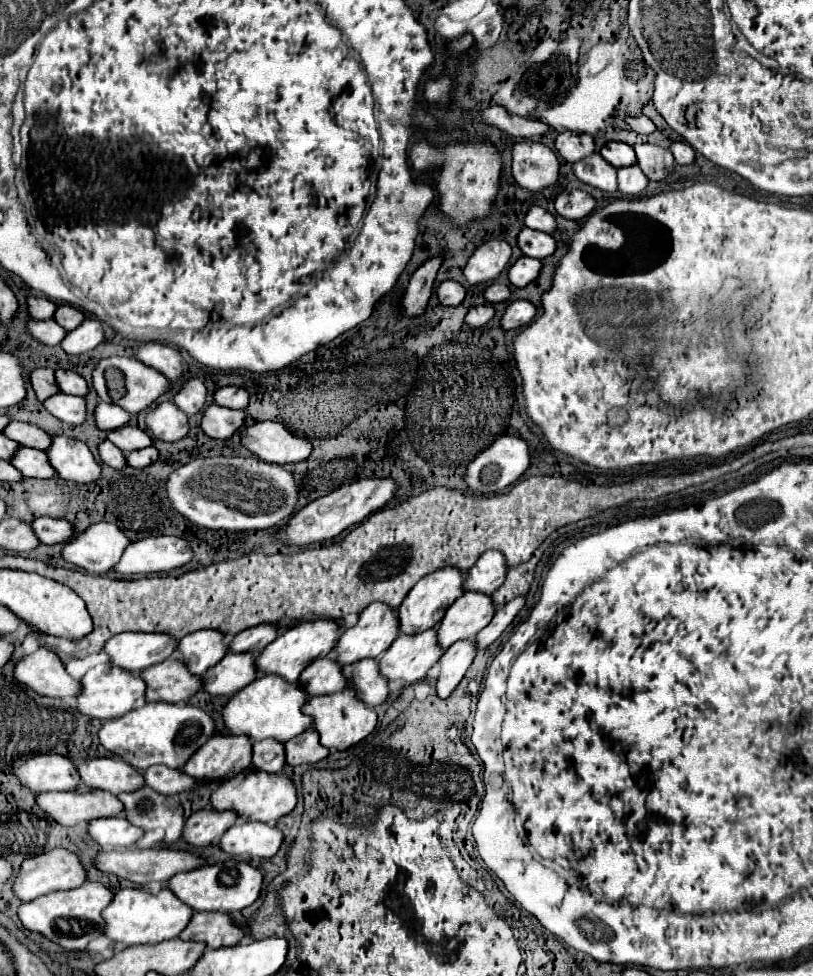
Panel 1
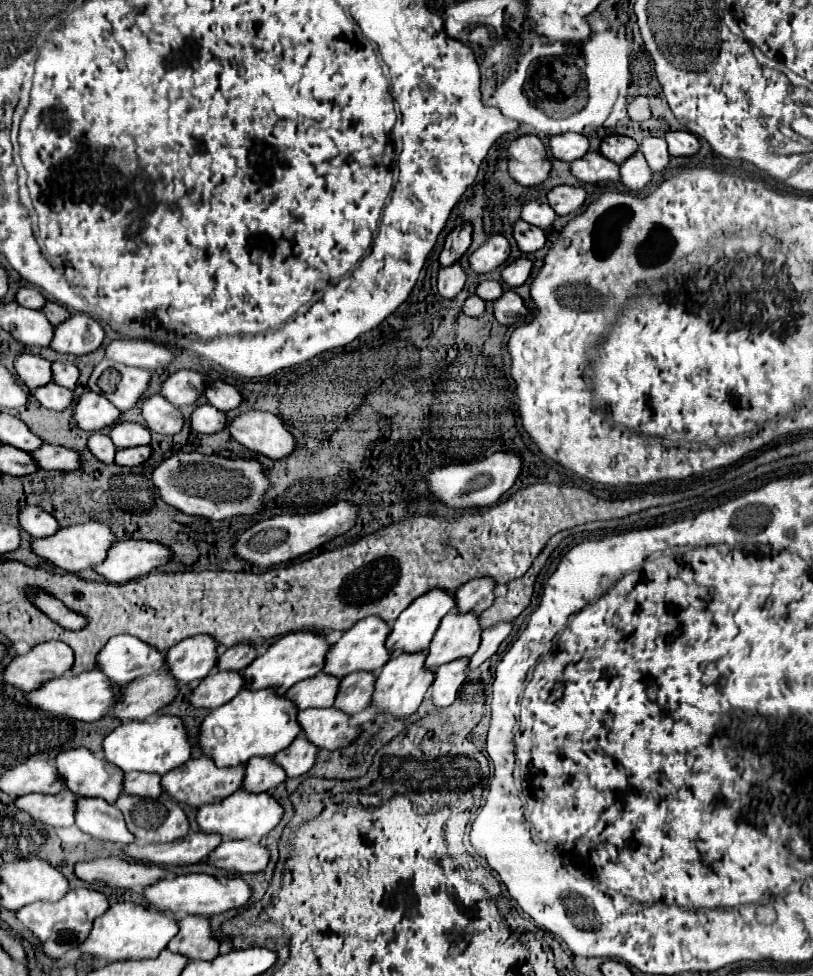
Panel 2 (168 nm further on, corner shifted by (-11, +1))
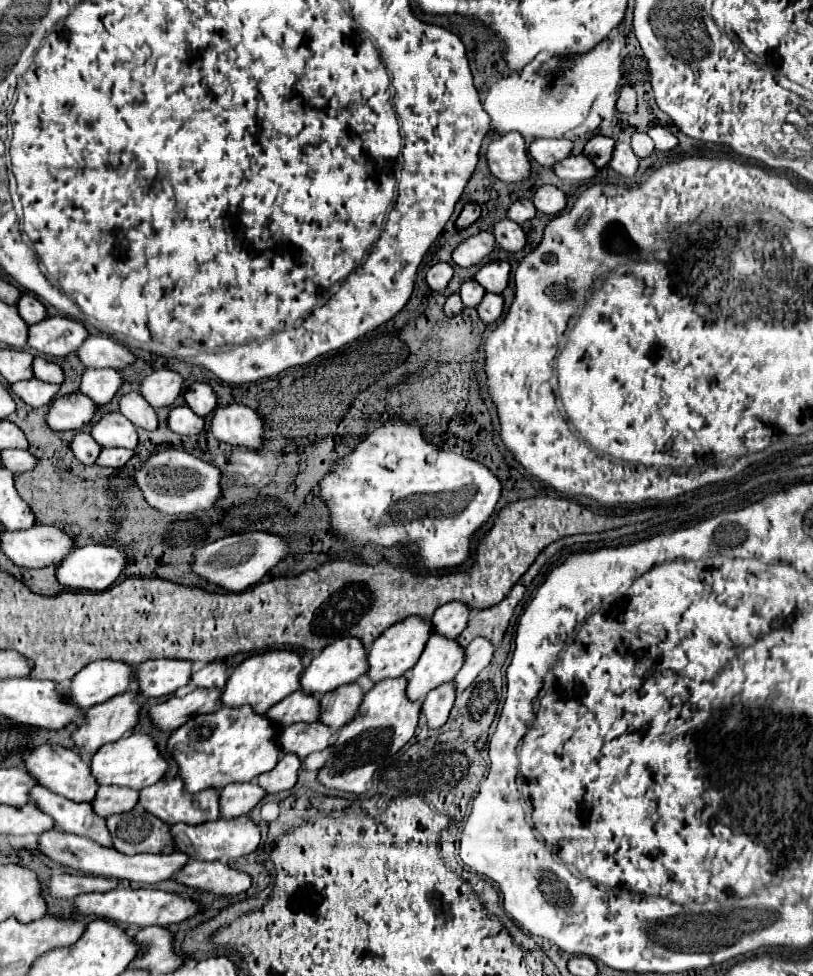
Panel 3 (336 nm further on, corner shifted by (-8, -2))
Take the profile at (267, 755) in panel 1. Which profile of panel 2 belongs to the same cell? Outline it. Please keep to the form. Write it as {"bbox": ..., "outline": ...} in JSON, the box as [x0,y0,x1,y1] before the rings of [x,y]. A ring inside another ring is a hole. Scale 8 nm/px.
{"bbox":[240,758,286,794],"outline":[[[268,758],[268,760],[248,760],[244,780],[242,780],[240,788],[244,792],[260,794],[260,792],[274,790],[284,780],[286,780],[284,772],[280,772],[280,768],[276,768],[272,764],[272,758]]]}

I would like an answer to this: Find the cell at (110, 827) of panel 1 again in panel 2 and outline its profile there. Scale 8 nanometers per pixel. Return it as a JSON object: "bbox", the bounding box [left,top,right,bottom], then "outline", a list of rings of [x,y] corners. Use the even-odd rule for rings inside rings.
{"bbox":[76,798,134,844],"outline":[[[102,798],[76,800],[76,826],[102,842],[130,844],[134,836],[128,832],[120,810]]]}

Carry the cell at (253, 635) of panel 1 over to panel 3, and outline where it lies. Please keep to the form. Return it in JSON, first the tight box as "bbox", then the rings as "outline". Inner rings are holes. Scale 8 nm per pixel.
{"bbox":[193,661,227,687],"outline":[[[225,661],[207,663],[201,671],[193,673],[193,683],[197,687],[223,687],[227,683],[227,669]]]}

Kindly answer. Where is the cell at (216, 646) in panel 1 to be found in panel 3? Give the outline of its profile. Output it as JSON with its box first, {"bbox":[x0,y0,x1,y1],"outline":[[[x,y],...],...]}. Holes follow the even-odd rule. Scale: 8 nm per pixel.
{"bbox":[137,659,193,697],"outline":[[[155,659],[137,669],[137,687],[145,697],[171,695],[191,681],[193,663],[183,659]]]}

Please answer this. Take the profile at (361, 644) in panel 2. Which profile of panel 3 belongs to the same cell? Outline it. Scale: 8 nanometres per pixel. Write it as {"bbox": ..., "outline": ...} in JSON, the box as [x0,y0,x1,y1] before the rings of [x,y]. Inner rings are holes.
{"bbox":[301,637,367,695],"outline":[[[341,637],[325,647],[303,671],[301,689],[323,695],[339,685],[353,683],[367,671],[367,647],[361,639]]]}

